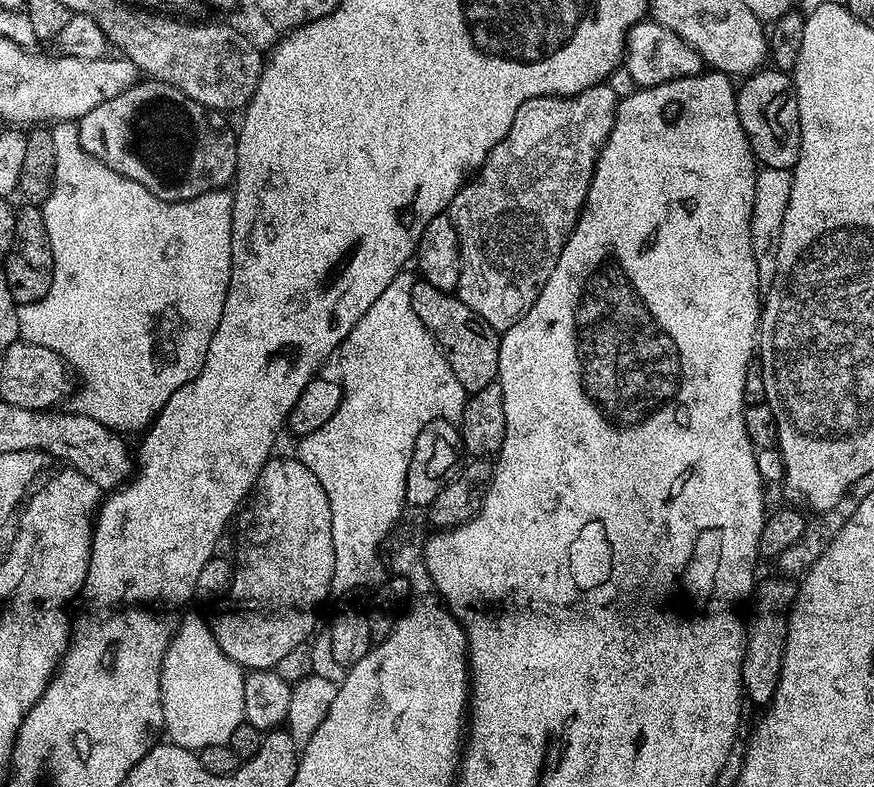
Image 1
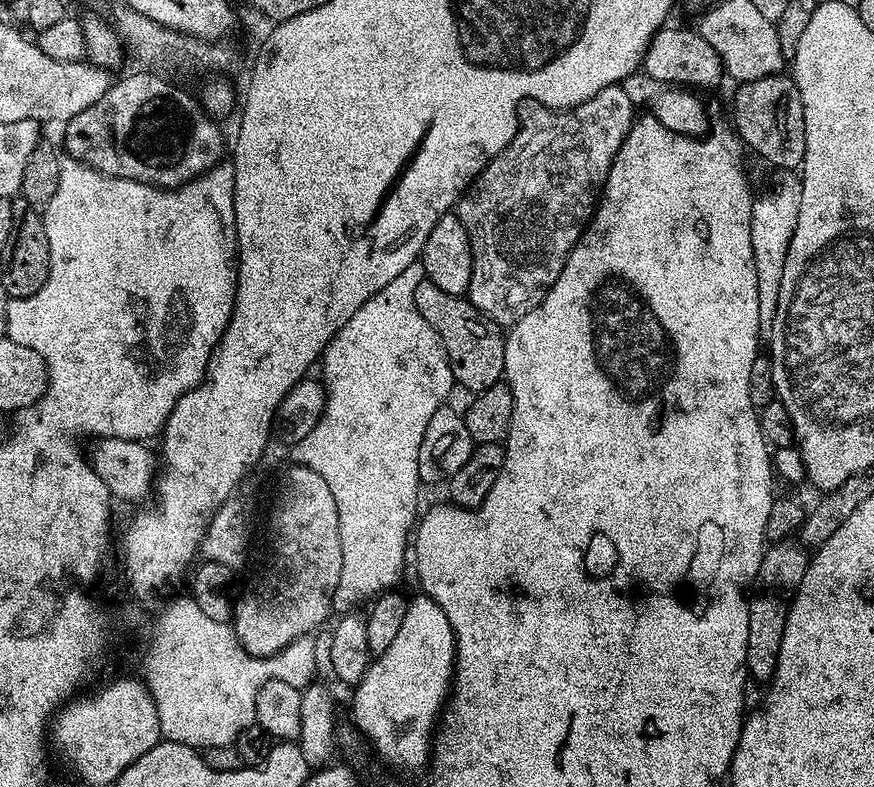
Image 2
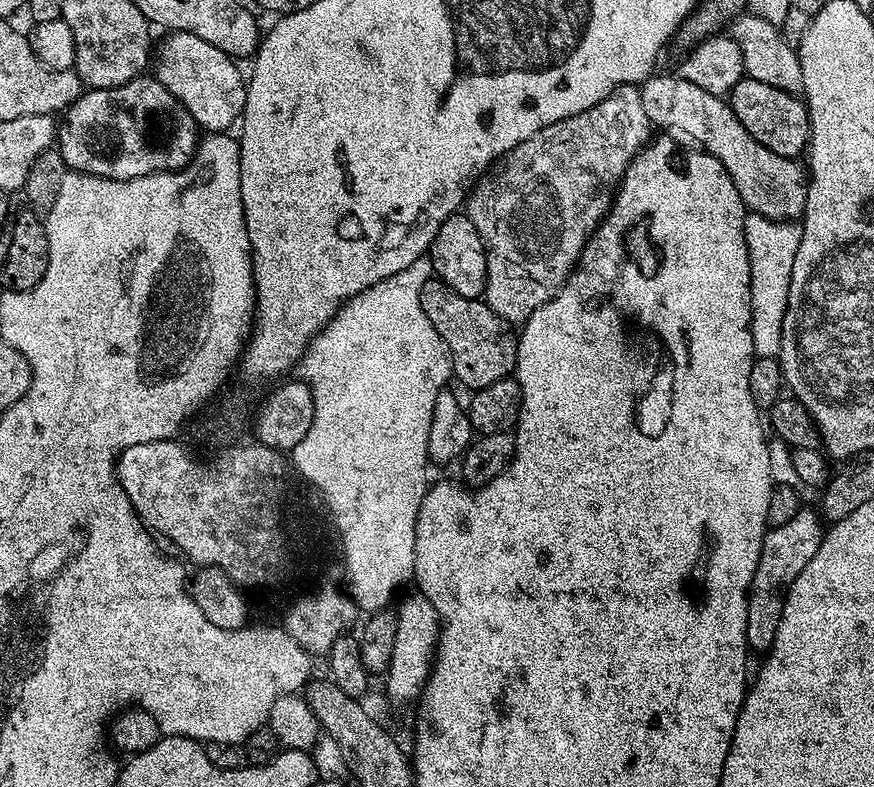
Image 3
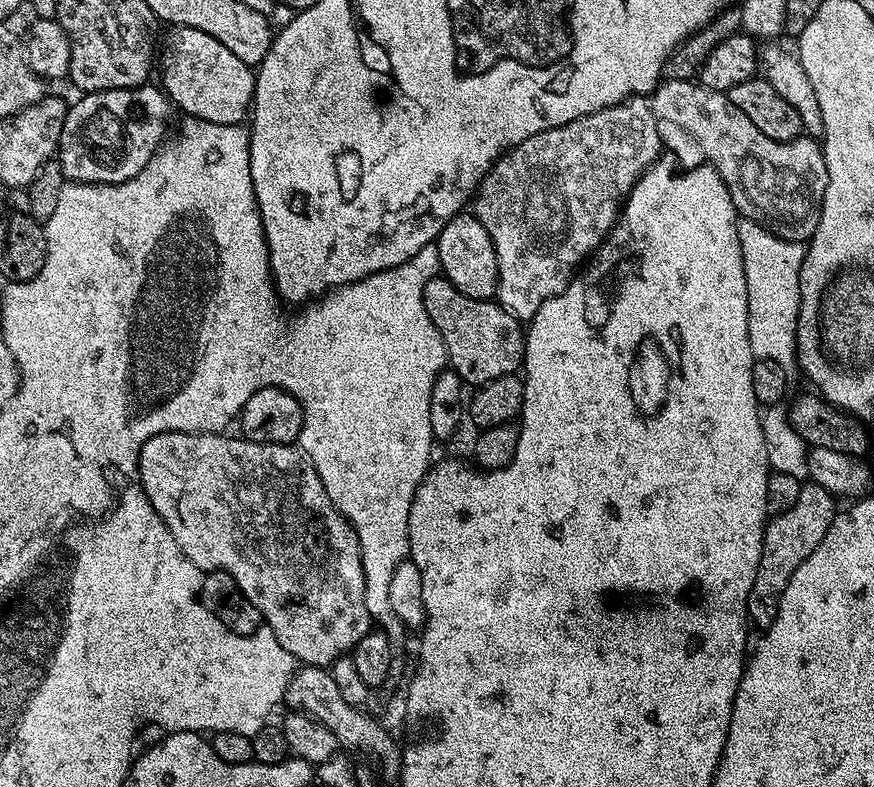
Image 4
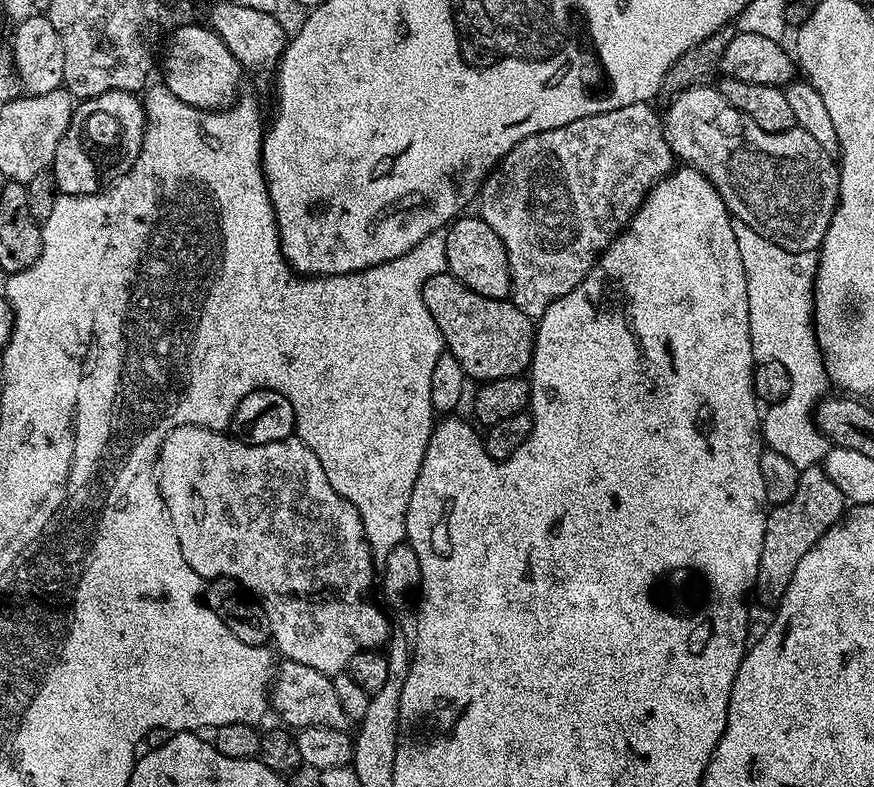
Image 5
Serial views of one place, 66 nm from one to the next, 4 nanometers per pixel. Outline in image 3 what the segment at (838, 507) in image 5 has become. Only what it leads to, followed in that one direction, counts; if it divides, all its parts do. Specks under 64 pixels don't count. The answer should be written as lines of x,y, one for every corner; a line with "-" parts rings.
801,507
790,522
782,522
777,528
769,527
764,533
762,550
758,558
758,566
754,570
752,586
748,589
748,613
746,614
746,638
748,647
753,653
767,653
774,642
774,634
778,634
778,622
782,618
782,606
784,605
784,594
806,570
806,562
818,554
818,546
822,542
825,525
819,511

